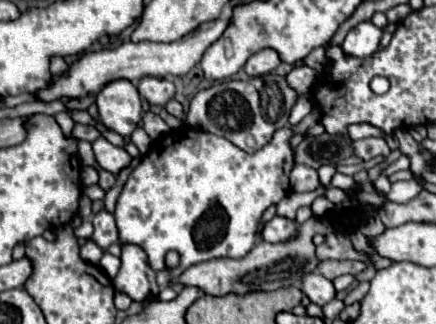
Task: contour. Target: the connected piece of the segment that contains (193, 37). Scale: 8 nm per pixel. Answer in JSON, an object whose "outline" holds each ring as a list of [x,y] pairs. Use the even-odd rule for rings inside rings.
{"outline":[[[218,18],[212,22],[204,22],[196,30],[186,34],[184,38],[170,42],[170,44],[164,44],[164,42],[138,42],[138,44],[134,44],[128,40],[122,46],[112,48],[112,50],[86,52],[70,66],[70,70],[64,76],[54,76],[52,86],[40,90],[38,96],[44,102],[52,102],[52,100],[58,100],[62,96],[78,98],[78,96],[86,96],[86,94],[98,94],[106,84],[110,84],[114,80],[138,82],[144,76],[164,76],[164,78],[168,74],[184,76],[202,60],[202,54],[206,52],[206,48],[210,44],[214,44],[224,34],[228,24],[230,24],[230,18]]]}

